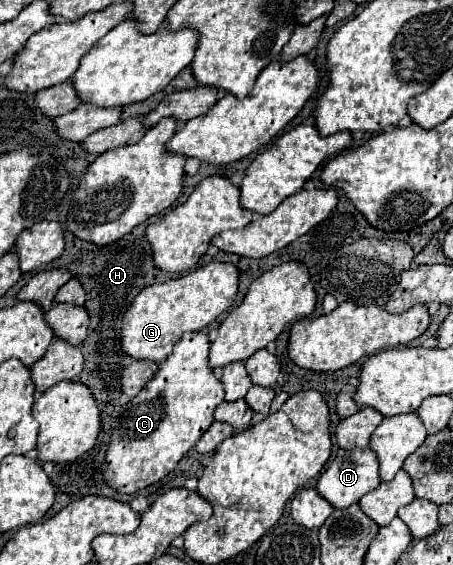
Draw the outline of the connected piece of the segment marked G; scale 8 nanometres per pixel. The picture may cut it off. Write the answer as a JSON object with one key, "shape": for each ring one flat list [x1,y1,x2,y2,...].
{"shape":[[208,263,184,277,170,279,160,285,150,285,140,291,132,305,128,307,122,329,120,347,132,359,150,359,160,363,172,351,174,341,178,341,188,331,200,331,220,313,224,313,238,291,238,269,230,263]]}

